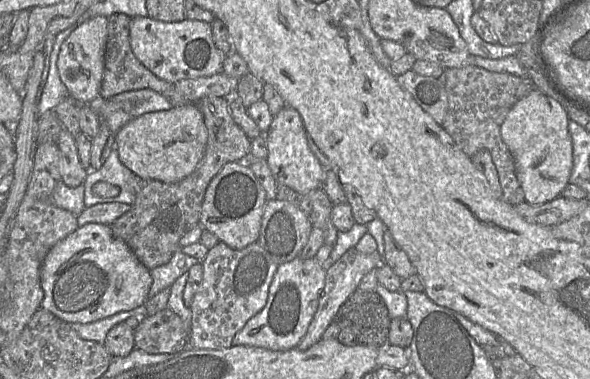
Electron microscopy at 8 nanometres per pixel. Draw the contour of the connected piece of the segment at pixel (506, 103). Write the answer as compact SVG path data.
M475 65L448 68L445 75L448 111L443 128L469 157L481 149L487 149L497 169L502 199L513 206L525 202L524 191L516 176L514 157L501 137L501 125L510 109L535 89L532 80L529 77L488 71Z

